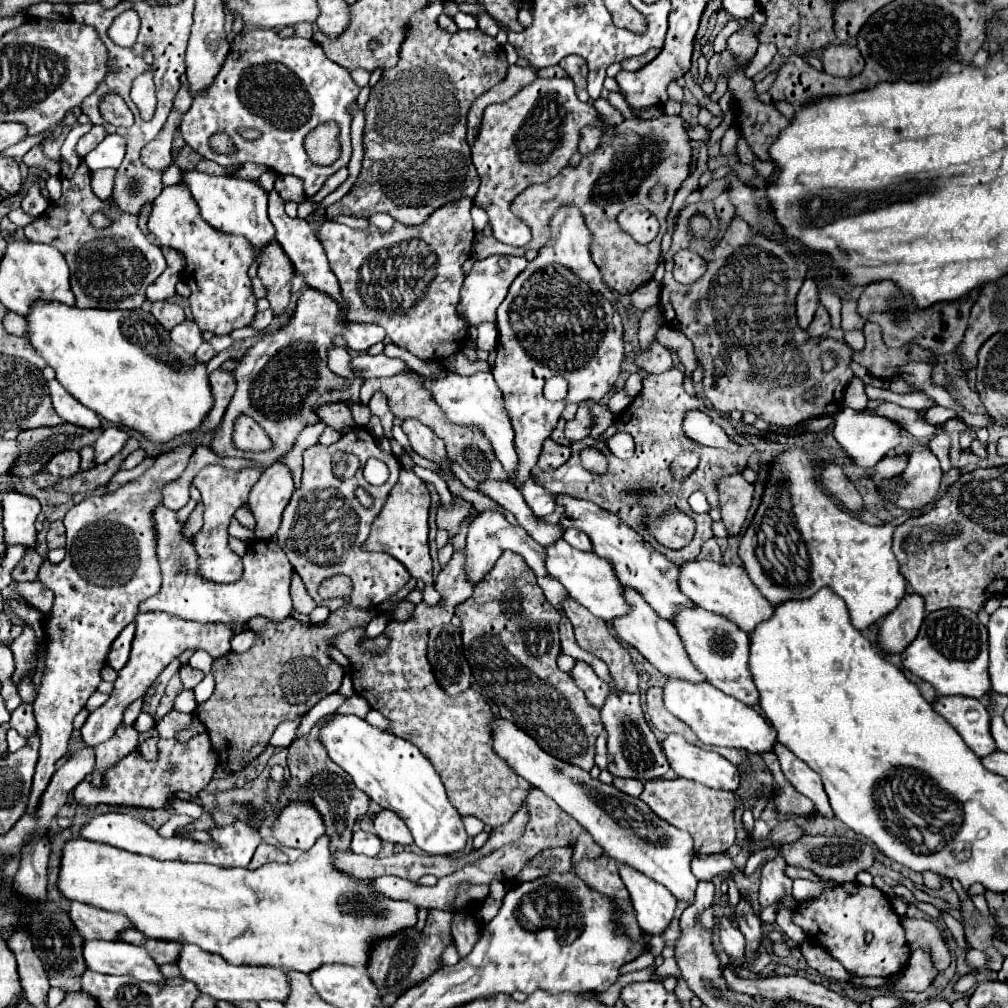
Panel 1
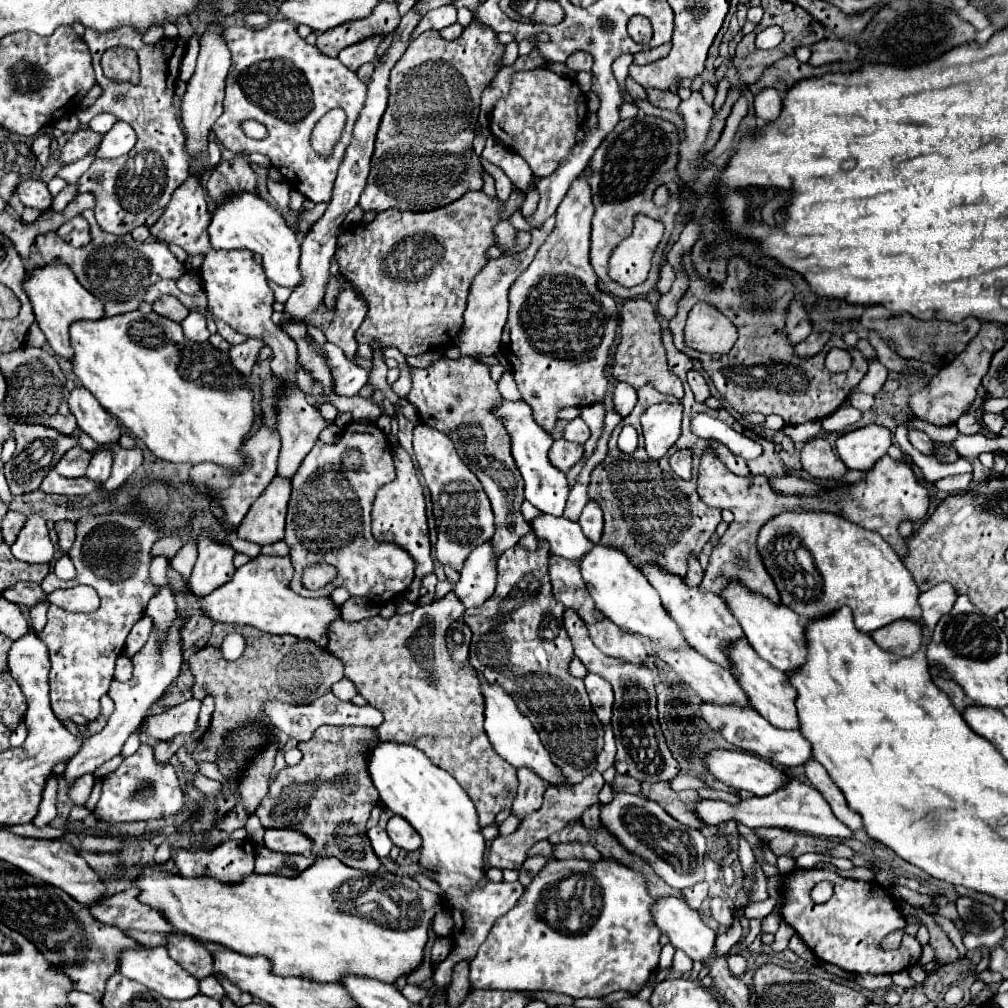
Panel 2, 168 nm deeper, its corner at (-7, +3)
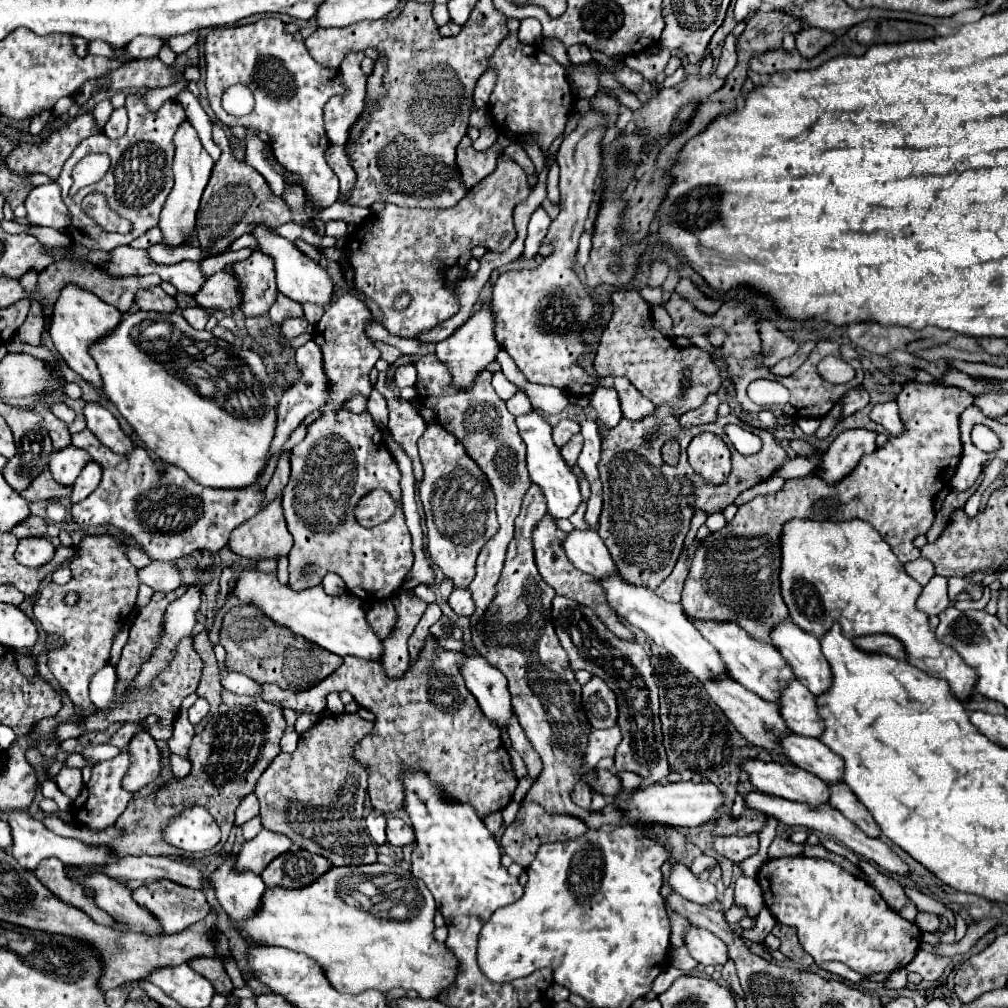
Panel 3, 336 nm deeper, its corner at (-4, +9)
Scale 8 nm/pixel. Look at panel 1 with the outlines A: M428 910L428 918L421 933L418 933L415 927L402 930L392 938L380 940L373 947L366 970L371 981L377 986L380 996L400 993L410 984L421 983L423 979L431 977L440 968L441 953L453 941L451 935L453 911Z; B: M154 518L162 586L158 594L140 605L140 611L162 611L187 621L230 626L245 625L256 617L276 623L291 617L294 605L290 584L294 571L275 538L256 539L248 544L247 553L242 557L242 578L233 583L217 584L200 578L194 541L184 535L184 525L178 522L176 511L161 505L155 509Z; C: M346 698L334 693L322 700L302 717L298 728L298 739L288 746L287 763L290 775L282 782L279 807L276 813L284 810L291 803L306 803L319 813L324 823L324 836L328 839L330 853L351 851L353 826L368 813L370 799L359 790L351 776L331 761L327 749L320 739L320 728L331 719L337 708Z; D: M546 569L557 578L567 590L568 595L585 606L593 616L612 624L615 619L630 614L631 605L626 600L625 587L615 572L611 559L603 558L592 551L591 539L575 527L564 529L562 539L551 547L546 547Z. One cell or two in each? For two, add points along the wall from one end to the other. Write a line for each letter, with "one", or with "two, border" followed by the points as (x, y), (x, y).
A: one
B: one
C: two, border (330, 716), (327, 714), (321, 717), (306, 733), (298, 737)
D: two, border (562, 539), (577, 549), (591, 551)

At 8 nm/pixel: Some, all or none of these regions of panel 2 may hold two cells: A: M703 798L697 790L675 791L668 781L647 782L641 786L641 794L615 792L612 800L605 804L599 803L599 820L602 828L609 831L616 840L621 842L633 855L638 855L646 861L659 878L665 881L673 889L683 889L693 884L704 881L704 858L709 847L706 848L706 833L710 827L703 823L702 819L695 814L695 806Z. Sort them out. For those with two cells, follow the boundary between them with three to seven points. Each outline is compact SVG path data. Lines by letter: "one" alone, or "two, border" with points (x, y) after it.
A: two, border (640, 794), (653, 799), (680, 822), (705, 833)

